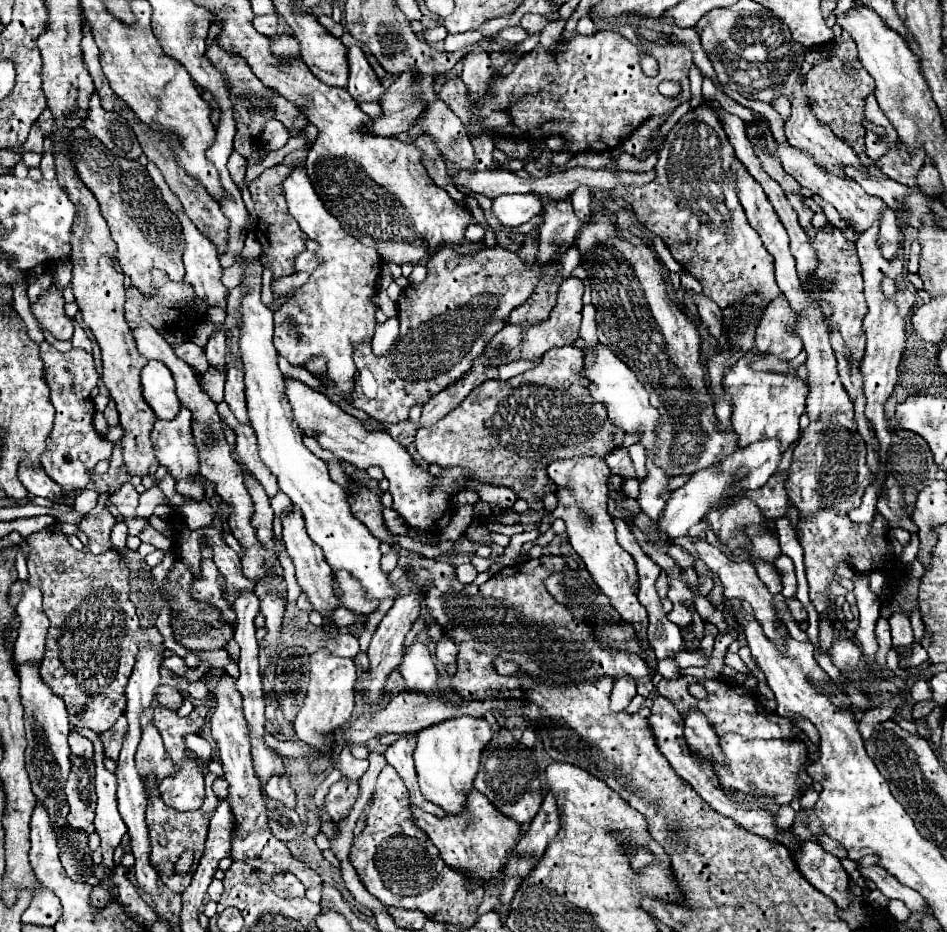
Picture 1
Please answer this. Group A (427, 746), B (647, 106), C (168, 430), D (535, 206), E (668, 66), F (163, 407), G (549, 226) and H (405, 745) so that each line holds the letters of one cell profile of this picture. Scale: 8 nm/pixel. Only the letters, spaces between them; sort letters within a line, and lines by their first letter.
A
B E
C
D
F
G
H

